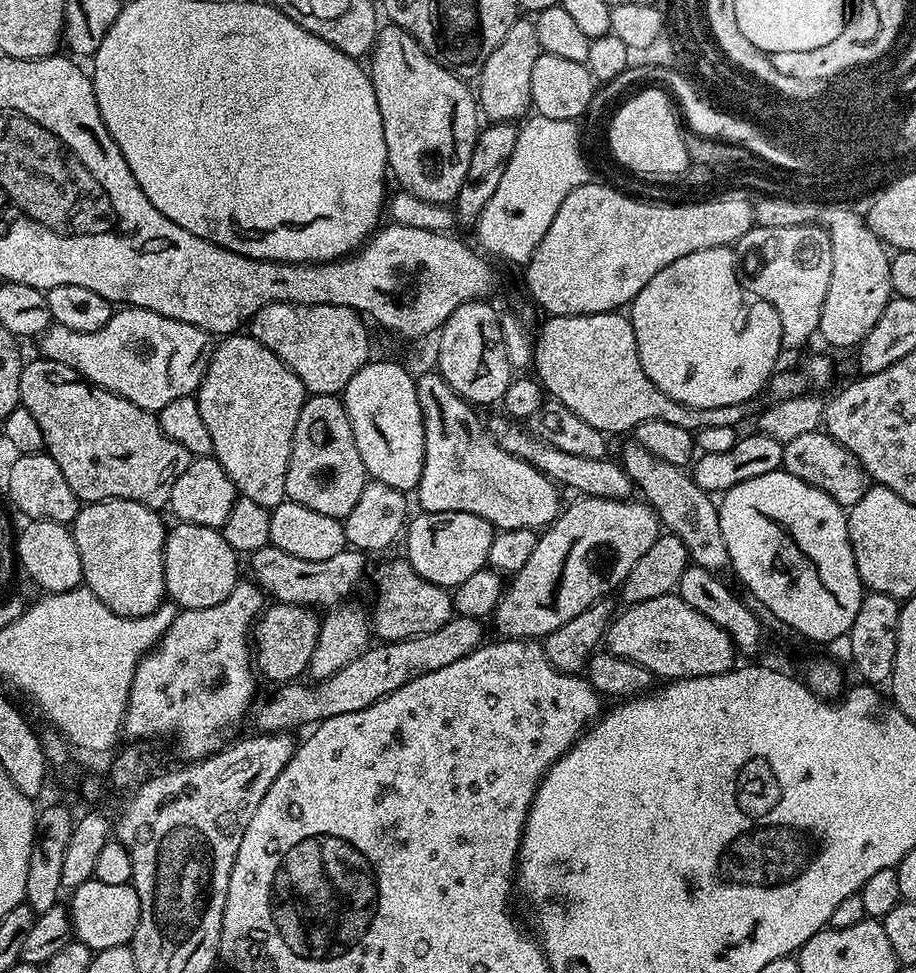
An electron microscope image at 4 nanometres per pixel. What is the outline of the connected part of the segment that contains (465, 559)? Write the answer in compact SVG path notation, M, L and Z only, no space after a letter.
M420 512L409 519L402 545L408 551L405 553L410 566L423 580L451 590L488 564L493 535L492 524L478 518L478 514Z

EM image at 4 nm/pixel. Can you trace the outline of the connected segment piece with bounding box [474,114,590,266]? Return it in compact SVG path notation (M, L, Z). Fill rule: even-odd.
M535 114L529 115L519 125L514 154L510 154L510 162L506 162L506 174L502 174L502 182L498 190L494 190L494 198L486 202L486 210L482 210L474 225L480 239L479 247L485 253L493 252L519 266L527 265L538 242L542 242L546 230L550 230L550 222L554 222L558 206L566 202L566 194L589 183L588 164L580 153L580 132L576 127L575 120Z

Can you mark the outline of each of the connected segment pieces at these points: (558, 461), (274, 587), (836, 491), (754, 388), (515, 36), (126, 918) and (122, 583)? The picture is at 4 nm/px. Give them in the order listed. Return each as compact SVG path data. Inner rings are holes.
M499 414L491 421L487 421L486 427L492 440L506 454L514 454L522 462L534 466L549 480L565 489L573 488L581 497L593 496L594 498L606 498L607 500L627 500L633 495L634 485L628 473L620 467L615 459L582 458L579 454L566 454L566 450L558 450L558 446L547 444L539 436L532 435L527 427L521 426L507 414Z
M269 546L251 553L250 560L251 579L259 584L273 601L281 604L301 604L304 608L313 610L331 610L347 601L351 597L348 595L359 586L360 579L364 576L366 556L363 552L345 550L334 554L334 558L310 562L306 558L294 558L294 554L286 554Z
M823 430L802 434L799 438L794 438L794 442L784 445L783 471L830 494L830 498L834 498L834 502L841 504L845 510L853 508L858 498L862 498L862 494L866 494L870 487L868 472L862 462L858 462L858 458L854 458L846 446L839 444Z
M728 246L694 250L694 254L686 254L686 258L678 258L674 262L670 262L670 266L658 270L658 274L654 274L654 278L650 278L650 282L646 282L646 286L642 286L640 293L632 299L630 319L634 326L634 338L638 342L638 358L642 362L642 370L646 370L646 378L650 378L650 382L654 382L654 386L658 386L658 390L662 390L662 394L670 394L670 398L674 398L674 402L703 408L734 406L735 404L747 405L748 400L754 399L763 388L765 391L766 385L777 371L776 363L779 362L780 352L782 353L784 348L782 322L778 322L778 310L774 310L774 306L770 306L770 302L755 296L745 285L744 288L740 285L740 276L736 273L736 256L732 251L733 249Z
M518 18L506 30L506 38L498 42L498 47L490 58L486 58L486 66L482 66L478 77L478 108L483 119L488 122L516 122L529 115L532 108L530 94L530 74L534 70L534 62L540 57L540 43L535 23L528 18Z
M93 878L71 889L70 896L72 896L72 904L70 903L72 931L75 939L83 942L93 953L114 946L125 946L131 941L140 917L138 894L131 884L110 886L107 882L98 882Z
M98 500L81 507L70 527L78 558L82 558L83 583L114 614L138 618L165 603L164 537L161 513L133 500Z

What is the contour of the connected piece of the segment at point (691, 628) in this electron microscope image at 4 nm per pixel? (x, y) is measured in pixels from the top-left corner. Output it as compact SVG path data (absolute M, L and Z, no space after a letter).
M679 594L650 598L627 605L623 610L608 625L607 651L642 666L653 677L665 676L663 679L671 682L689 676L713 676L731 672L737 663L736 645L728 632L686 606Z

